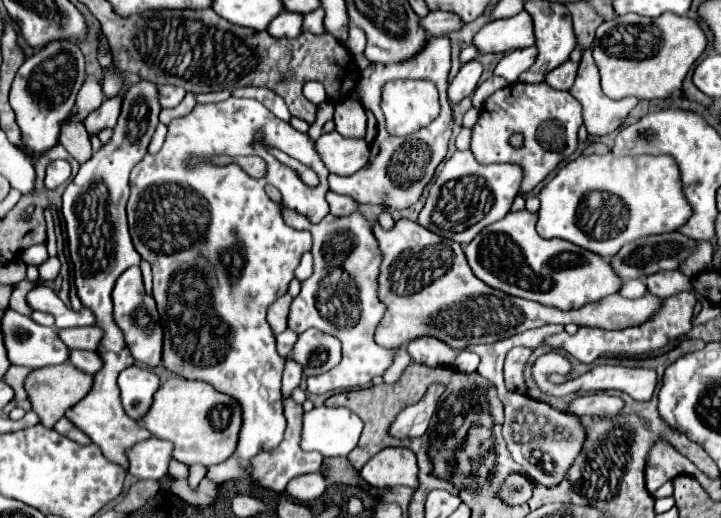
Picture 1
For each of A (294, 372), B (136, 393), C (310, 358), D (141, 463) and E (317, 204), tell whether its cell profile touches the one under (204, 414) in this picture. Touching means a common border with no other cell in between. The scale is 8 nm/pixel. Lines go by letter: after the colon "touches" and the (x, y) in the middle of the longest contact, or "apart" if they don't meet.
A: apart
B: touches (151, 400)
C: apart
D: touches (165, 439)
E: touches (232, 398)

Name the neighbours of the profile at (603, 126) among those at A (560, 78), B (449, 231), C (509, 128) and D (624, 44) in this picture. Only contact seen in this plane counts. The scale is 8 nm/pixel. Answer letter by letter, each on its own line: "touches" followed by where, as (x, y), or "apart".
A: touches (575, 76)
B: apart
C: touches (579, 103)
D: touches (600, 81)

